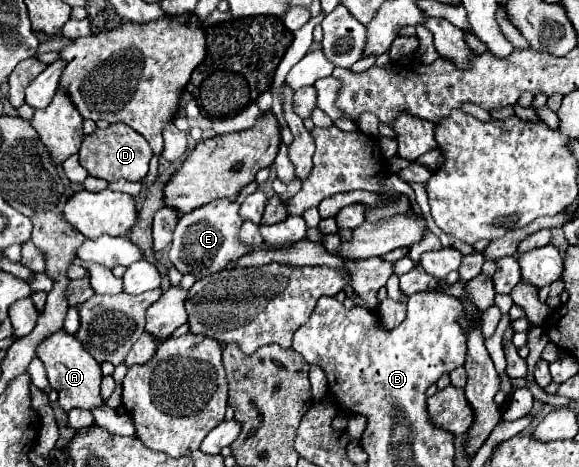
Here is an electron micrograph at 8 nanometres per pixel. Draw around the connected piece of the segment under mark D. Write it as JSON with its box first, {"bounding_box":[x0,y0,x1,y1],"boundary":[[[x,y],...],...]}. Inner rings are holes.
{"bounding_box":[78,124,152,182],"boundary":[[[110,124],[106,130],[96,128],[92,134],[84,136],[78,158],[80,158],[80,166],[84,166],[84,170],[94,178],[104,178],[106,182],[120,180],[120,178],[138,182],[148,174],[148,162],[152,158],[152,150],[146,138],[136,130],[132,130],[130,126]]]}

